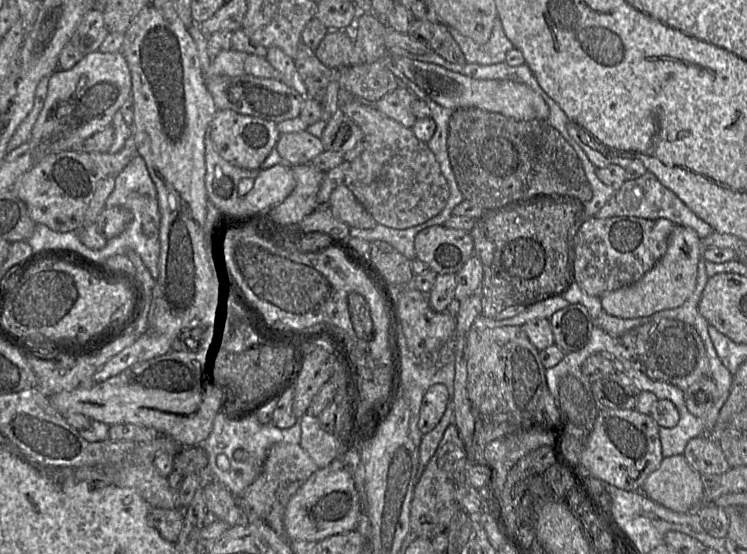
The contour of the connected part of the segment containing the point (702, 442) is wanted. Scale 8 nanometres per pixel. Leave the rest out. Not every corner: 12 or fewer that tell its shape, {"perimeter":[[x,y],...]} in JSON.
{"perimeter":[[707,434],[691,439],[683,456],[701,475],[731,468]]}

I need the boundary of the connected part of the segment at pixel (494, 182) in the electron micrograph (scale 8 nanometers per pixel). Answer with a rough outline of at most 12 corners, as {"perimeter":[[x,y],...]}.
{"perimeter":[[456,109],[447,152],[484,211],[592,197],[547,120]]}

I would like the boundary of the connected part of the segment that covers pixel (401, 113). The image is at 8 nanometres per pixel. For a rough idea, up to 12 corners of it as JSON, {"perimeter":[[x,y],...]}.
{"perimeter":[[400,85],[374,106],[387,117],[411,128],[414,95]]}

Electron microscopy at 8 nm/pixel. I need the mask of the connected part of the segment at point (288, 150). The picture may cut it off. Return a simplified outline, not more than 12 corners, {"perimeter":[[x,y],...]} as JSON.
{"perimeter":[[306,130],[281,134],[274,148],[289,166],[309,164],[324,151]]}

